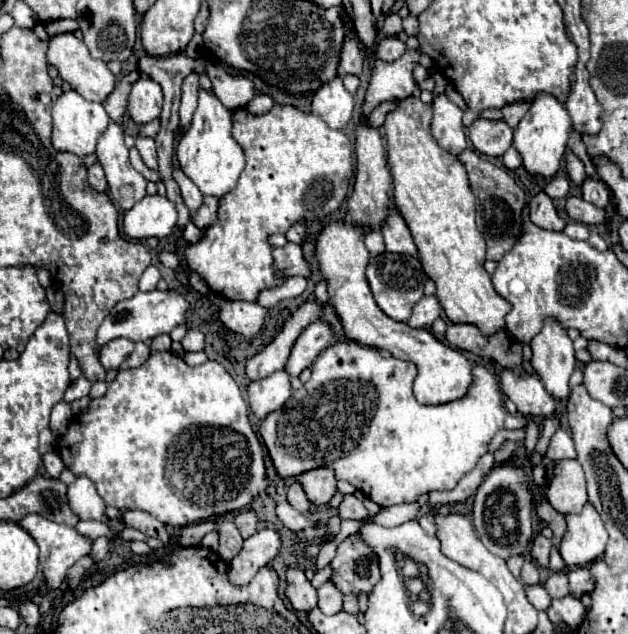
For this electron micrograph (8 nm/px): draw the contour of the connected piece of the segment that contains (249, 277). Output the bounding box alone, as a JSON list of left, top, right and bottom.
[185,104,353,302]

